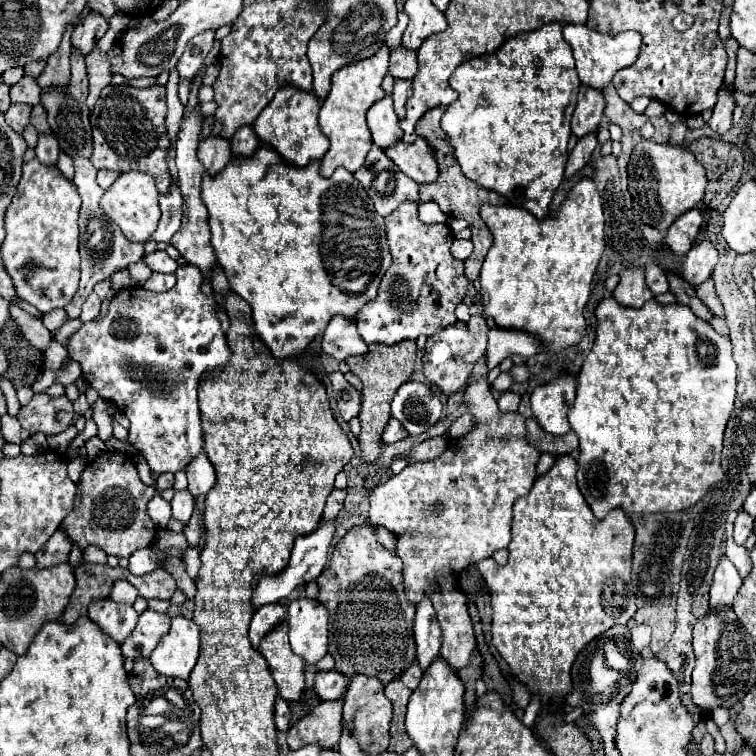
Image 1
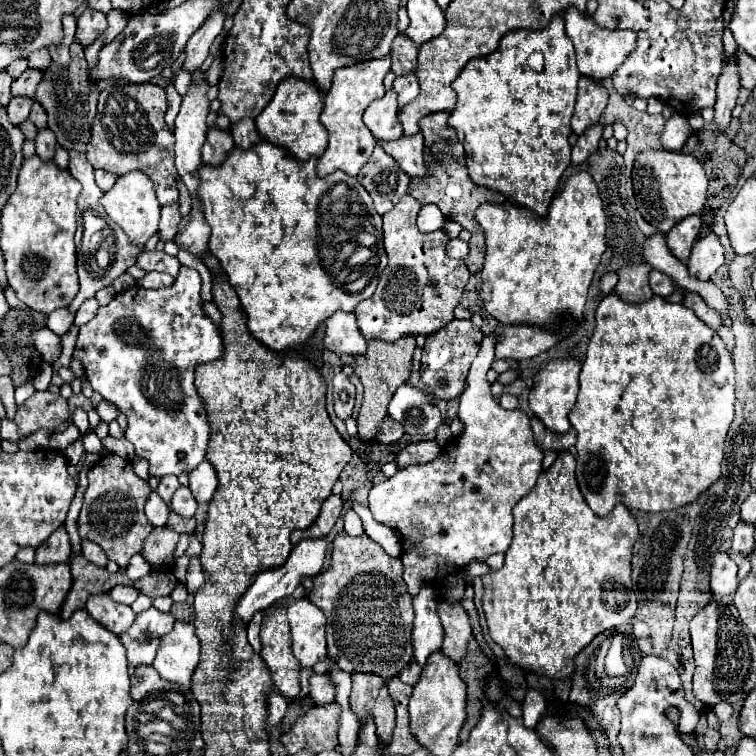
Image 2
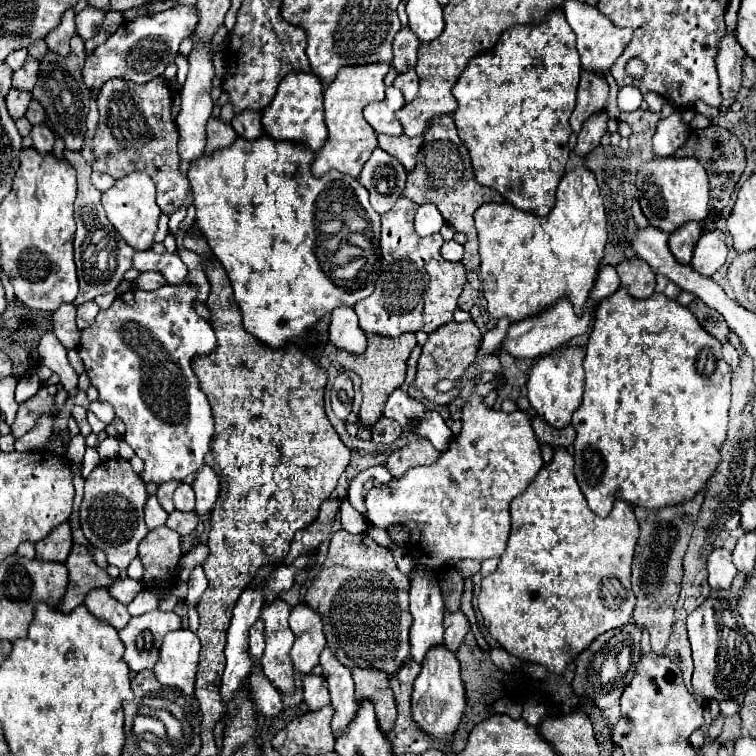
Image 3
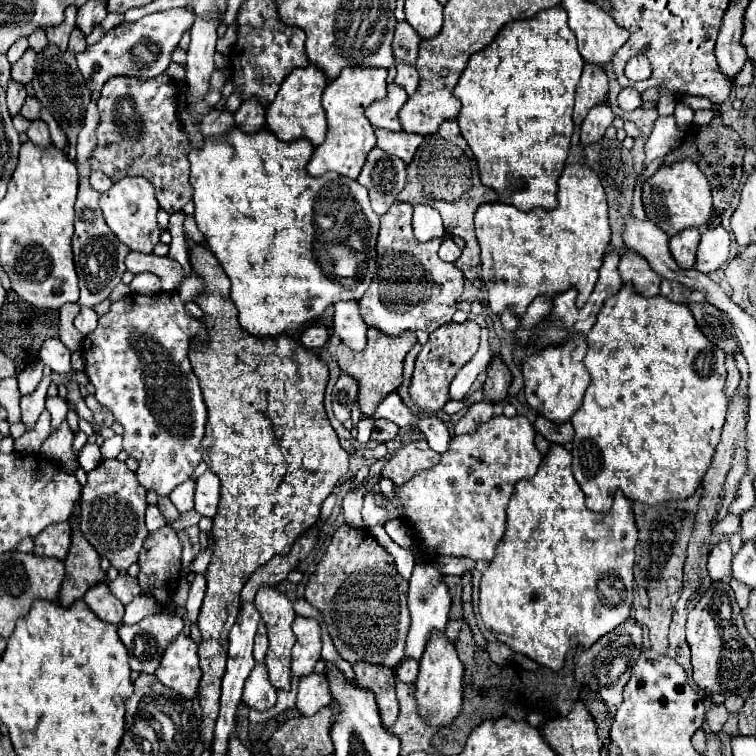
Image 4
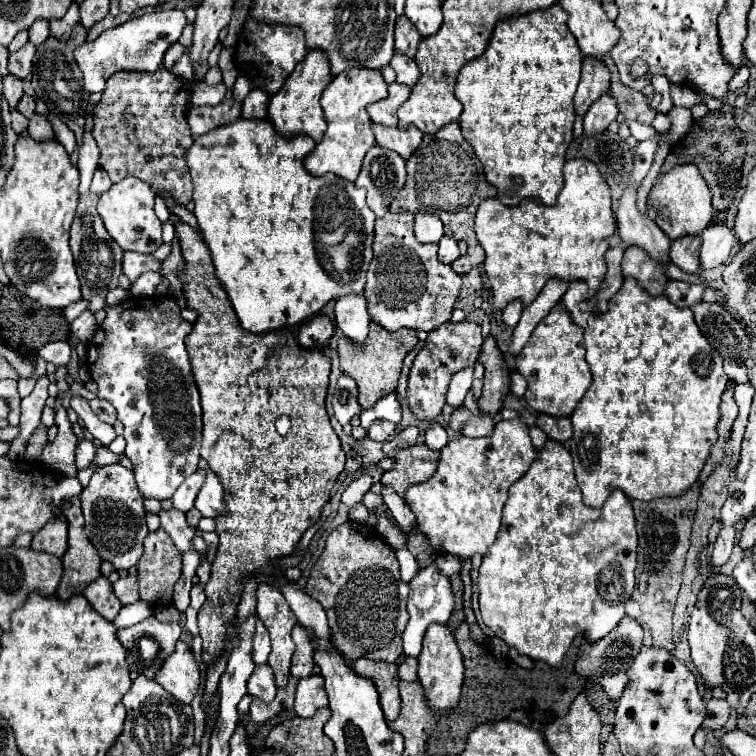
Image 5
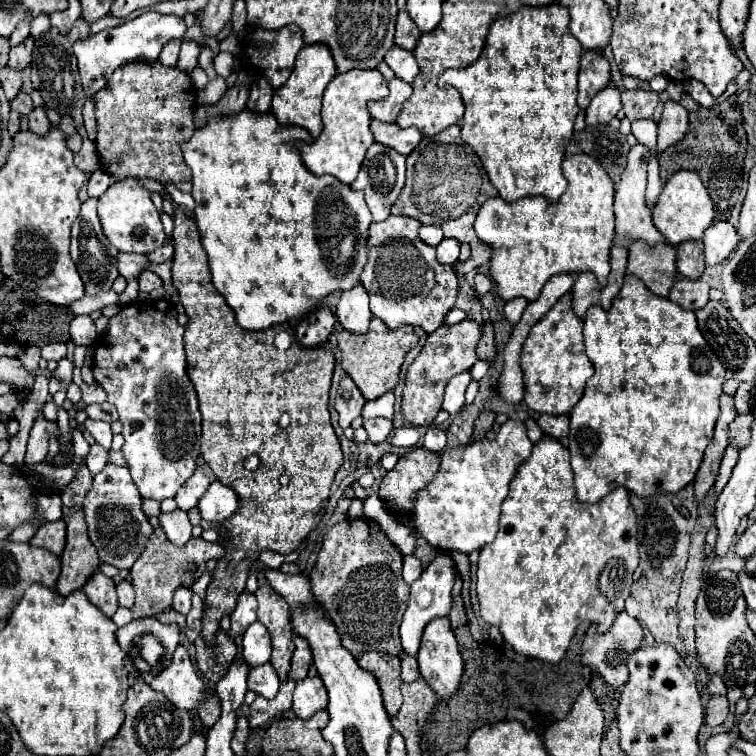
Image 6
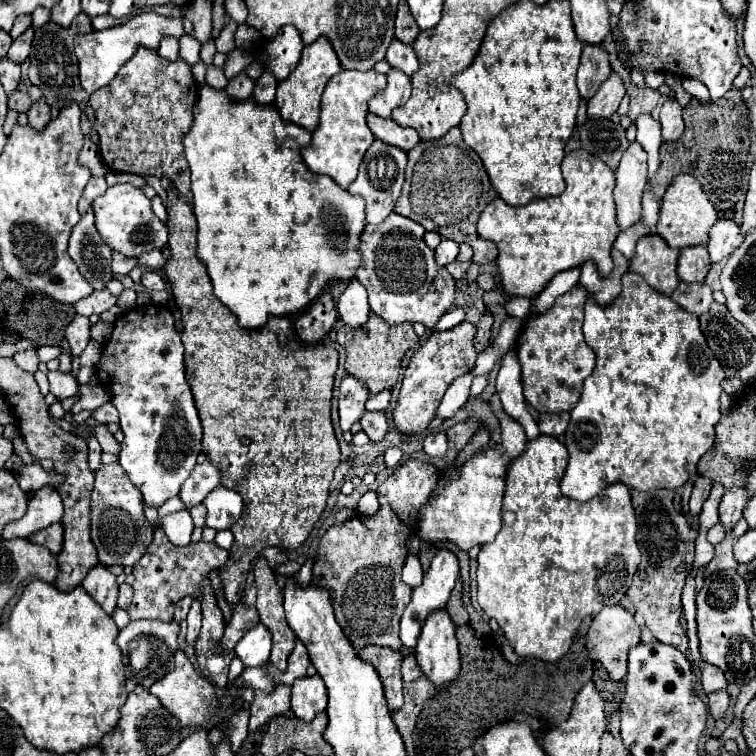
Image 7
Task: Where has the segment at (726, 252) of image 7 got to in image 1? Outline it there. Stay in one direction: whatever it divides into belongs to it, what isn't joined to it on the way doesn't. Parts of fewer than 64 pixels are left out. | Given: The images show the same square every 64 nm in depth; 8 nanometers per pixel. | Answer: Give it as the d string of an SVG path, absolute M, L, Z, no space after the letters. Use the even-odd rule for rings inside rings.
M708 238L698 242L690 252L688 256L682 260L682 276L686 282L698 286L702 284L704 280L710 278L712 270L716 268L718 264L718 250L716 250L716 244L710 242Z

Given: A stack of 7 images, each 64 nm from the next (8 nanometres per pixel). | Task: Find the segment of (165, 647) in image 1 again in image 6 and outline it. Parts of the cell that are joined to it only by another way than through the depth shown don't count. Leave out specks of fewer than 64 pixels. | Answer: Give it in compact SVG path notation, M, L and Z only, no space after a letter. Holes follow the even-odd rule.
M184 646L176 648L172 666L168 666L168 670L158 674L150 686L156 692L162 692L172 706L188 712L198 710L202 700L210 694L206 690L202 676L198 676L198 670L194 668Z

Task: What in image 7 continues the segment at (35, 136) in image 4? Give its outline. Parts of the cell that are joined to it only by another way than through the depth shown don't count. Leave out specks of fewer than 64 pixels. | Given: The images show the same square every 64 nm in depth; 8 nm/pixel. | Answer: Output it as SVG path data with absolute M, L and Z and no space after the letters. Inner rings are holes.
M40 98L36 104L32 104L26 114L28 114L28 124L36 130L42 130L50 122L50 106L46 104L44 98Z

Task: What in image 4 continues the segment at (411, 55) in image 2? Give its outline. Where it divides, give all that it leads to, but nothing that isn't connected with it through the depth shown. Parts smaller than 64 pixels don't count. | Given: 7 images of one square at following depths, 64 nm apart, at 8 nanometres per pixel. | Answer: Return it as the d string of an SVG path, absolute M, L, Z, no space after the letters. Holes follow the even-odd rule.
M404 20L398 22L396 32L394 32L394 58L406 64L414 64L416 56L418 56L418 46L420 46L420 36L416 34L416 30L412 30L412 26Z

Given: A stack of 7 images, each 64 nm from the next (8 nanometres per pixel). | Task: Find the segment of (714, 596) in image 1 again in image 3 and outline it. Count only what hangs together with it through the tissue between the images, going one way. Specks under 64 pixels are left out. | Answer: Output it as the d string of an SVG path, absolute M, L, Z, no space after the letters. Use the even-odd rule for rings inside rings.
M716 548L708 556L708 574L708 582L714 590L730 590L730 582L736 576L732 552L726 548Z

